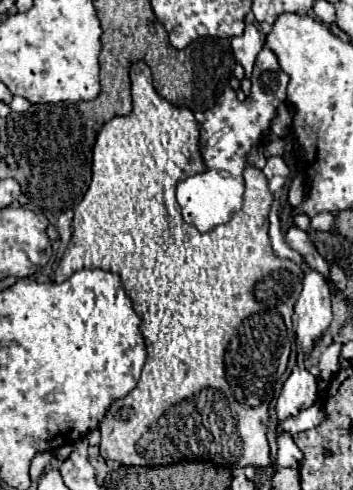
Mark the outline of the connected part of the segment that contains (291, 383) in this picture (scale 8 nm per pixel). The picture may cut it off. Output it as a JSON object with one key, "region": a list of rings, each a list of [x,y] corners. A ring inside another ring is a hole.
{"region":[[[294,367],[292,375],[286,379],[282,393],[276,403],[276,415],[278,419],[286,419],[290,415],[296,415],[304,409],[308,409],[316,401],[318,383],[316,377],[310,375],[306,369]]]}

